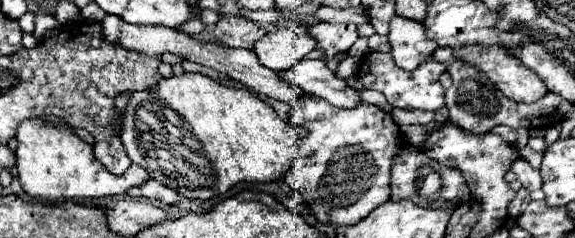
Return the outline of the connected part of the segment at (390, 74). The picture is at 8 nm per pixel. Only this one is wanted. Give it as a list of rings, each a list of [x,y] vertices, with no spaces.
[[[374,54],[372,58],[364,58],[358,78],[364,84],[364,88],[378,90],[386,96],[388,104],[392,108],[412,108],[412,110],[438,110],[444,106],[444,88],[440,84],[440,74],[446,70],[446,66],[434,58],[428,58],[418,66],[418,70],[402,70],[392,62],[392,54]]]

